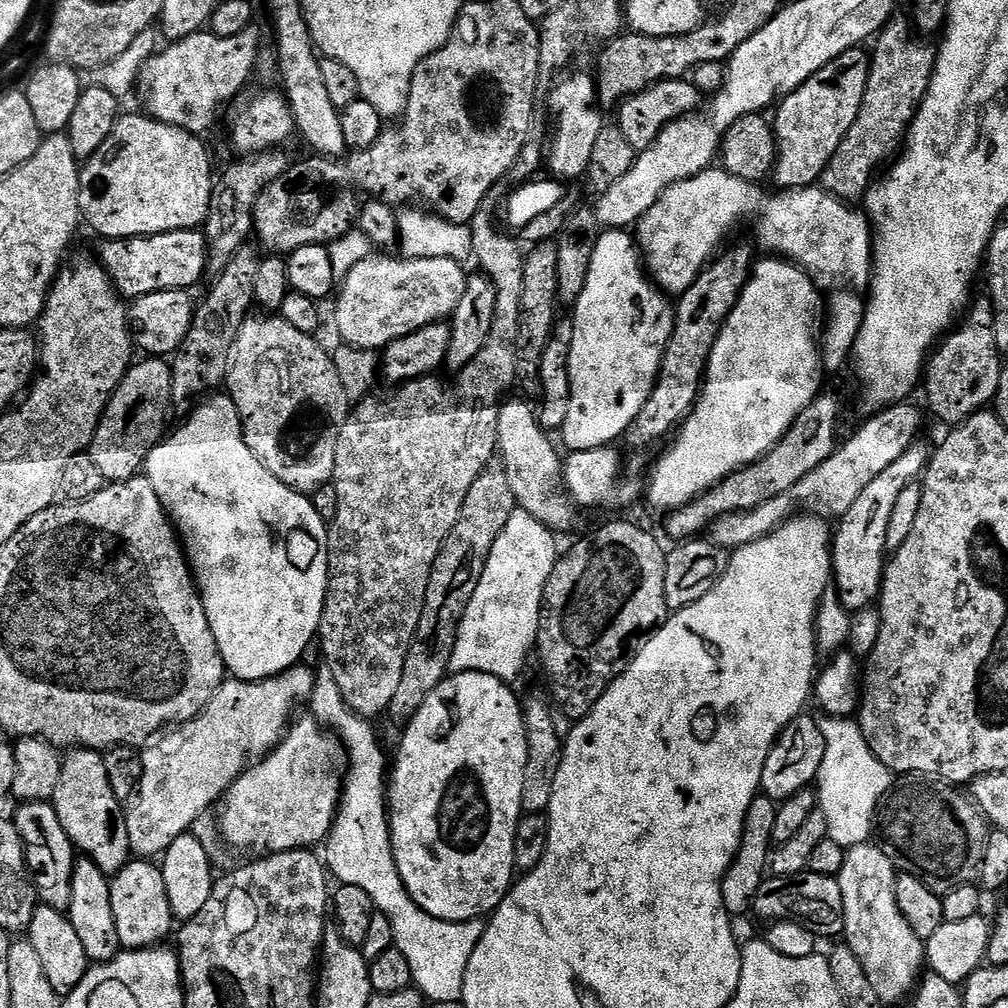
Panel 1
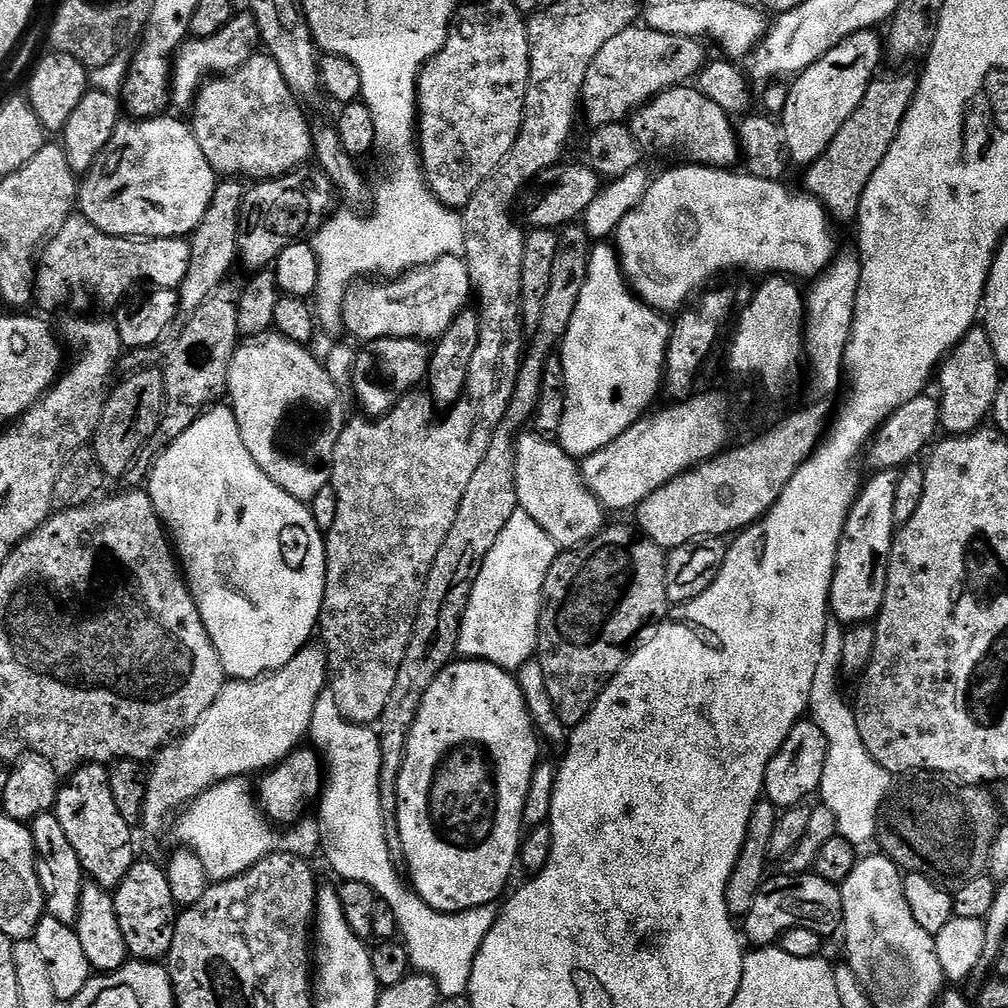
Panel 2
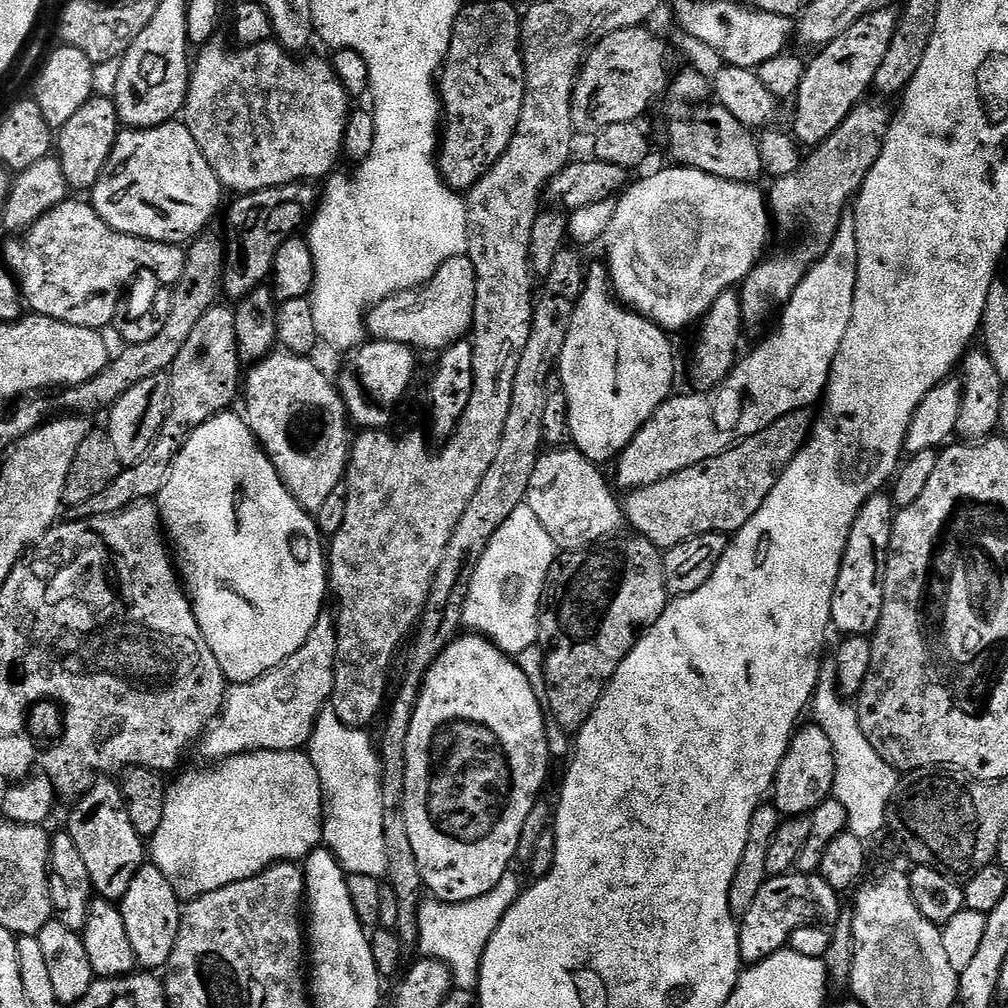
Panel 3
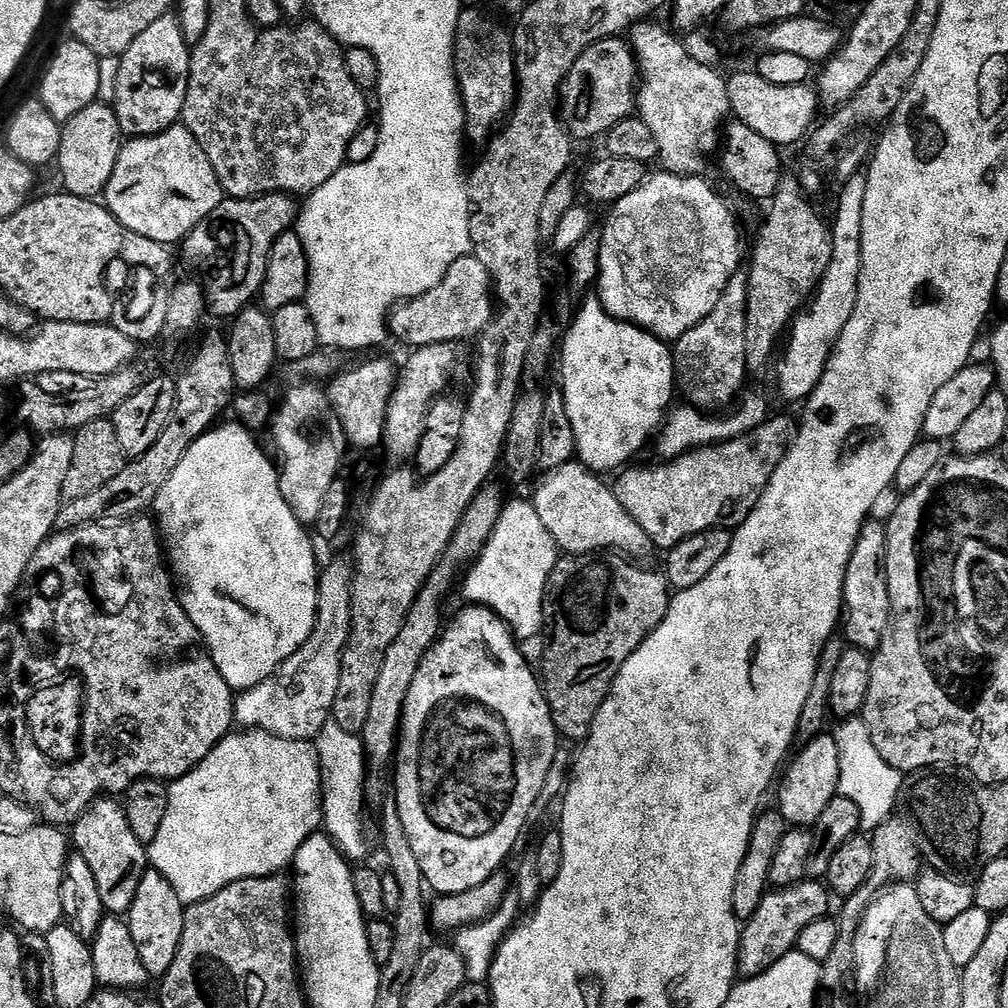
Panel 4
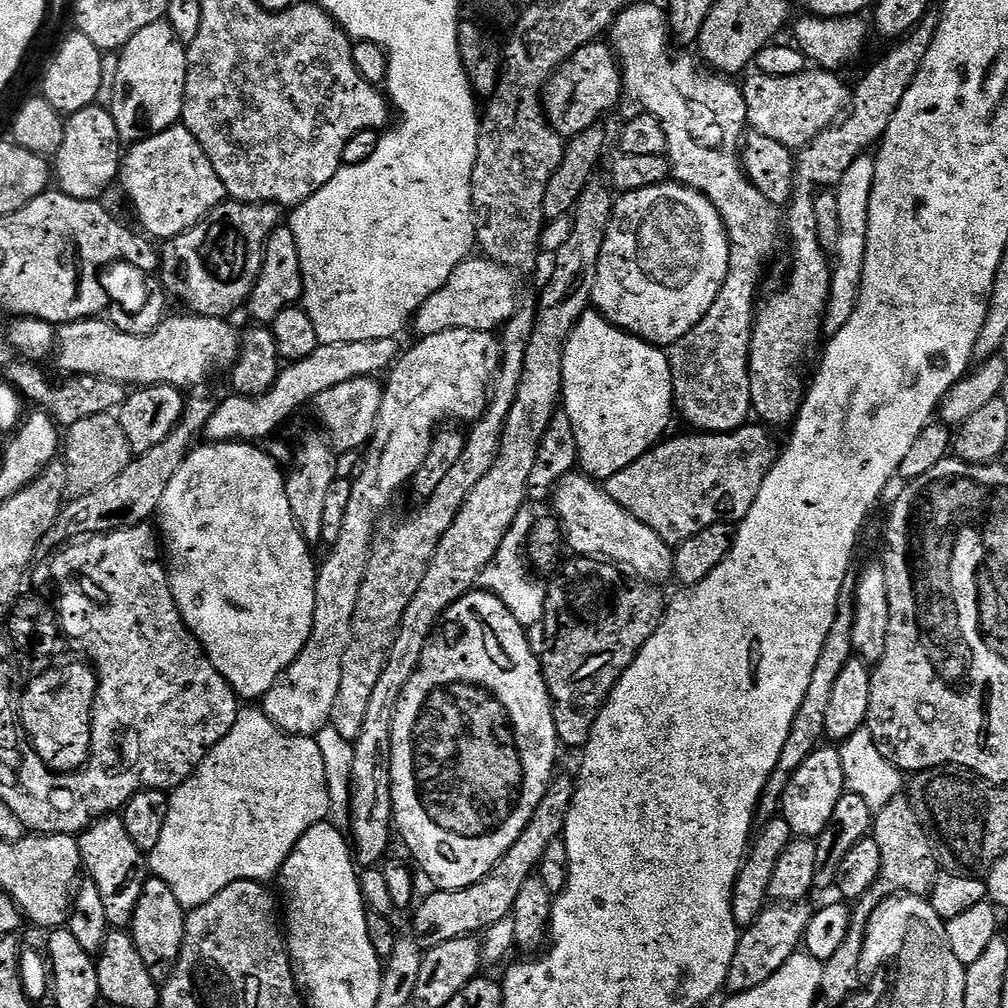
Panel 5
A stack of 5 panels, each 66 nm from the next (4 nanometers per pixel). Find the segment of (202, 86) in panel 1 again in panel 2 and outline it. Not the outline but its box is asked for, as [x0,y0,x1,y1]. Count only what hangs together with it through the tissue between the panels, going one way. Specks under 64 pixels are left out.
[170,11,261,109]

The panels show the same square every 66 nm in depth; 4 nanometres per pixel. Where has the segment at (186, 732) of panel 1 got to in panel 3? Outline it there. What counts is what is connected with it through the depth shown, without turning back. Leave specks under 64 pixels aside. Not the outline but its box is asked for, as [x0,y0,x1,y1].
[202,614,339,762]

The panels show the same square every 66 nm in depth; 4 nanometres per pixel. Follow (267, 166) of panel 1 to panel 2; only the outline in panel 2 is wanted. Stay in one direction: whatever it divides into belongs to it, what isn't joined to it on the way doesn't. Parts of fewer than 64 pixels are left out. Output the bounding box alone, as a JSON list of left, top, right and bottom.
[178,178,245,313]

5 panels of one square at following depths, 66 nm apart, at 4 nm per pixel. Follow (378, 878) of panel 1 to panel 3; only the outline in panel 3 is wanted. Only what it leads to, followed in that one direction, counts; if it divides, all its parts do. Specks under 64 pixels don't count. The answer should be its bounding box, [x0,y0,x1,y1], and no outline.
[306,710,522,990]

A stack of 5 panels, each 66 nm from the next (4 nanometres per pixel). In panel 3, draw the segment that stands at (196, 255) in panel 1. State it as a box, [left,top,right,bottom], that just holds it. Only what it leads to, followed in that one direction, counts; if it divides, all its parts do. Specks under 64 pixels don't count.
[4,198,188,330]

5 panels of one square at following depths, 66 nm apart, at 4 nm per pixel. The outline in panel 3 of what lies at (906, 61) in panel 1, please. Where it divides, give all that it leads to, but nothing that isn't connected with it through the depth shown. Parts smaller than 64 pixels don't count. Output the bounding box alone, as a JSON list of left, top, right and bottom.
[770,99,893,246]

